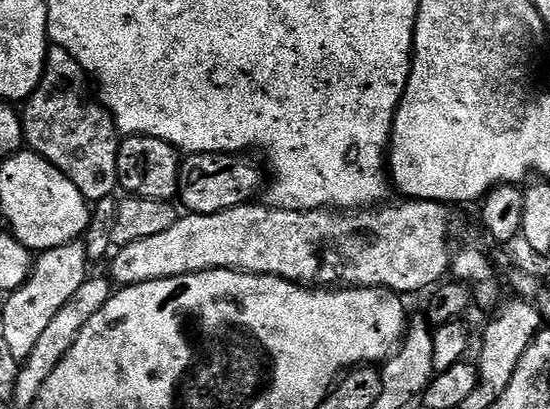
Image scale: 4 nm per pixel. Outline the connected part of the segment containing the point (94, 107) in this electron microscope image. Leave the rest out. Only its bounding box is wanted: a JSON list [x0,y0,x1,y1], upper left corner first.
[21,46,121,202]

